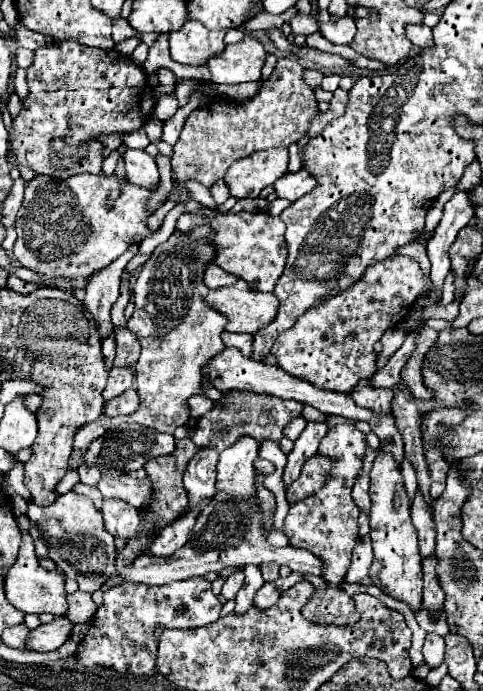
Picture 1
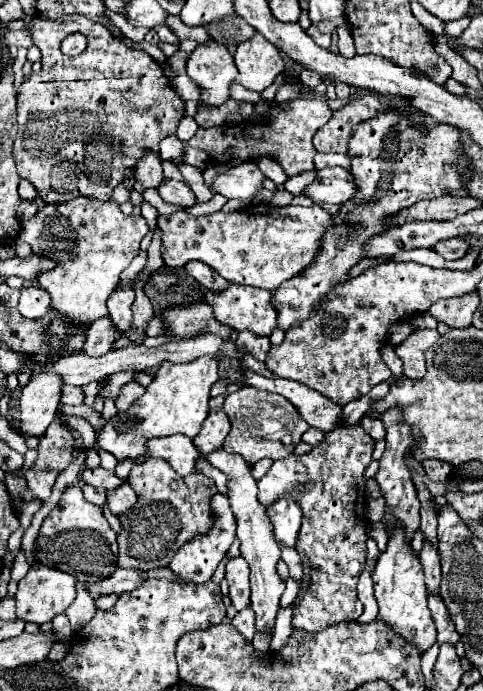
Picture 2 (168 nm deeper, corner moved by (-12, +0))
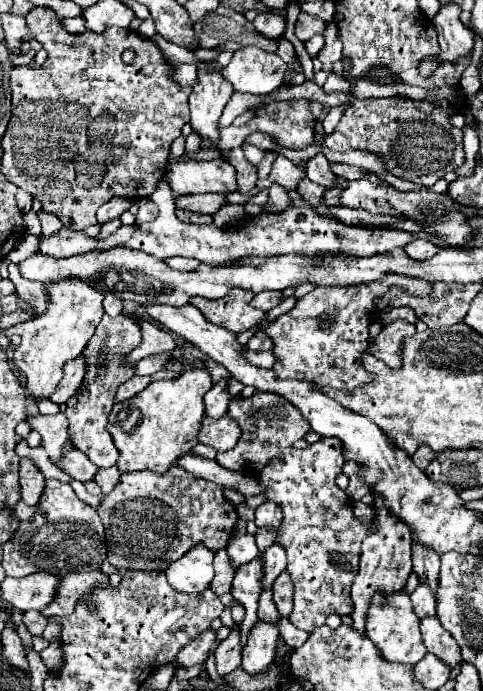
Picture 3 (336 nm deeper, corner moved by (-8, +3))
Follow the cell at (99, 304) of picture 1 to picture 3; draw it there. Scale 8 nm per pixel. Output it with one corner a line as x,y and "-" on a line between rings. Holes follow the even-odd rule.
76,357
76,359
70,361
70,363
66,363
66,365
64,365
62,383
56,387
56,391
54,391
54,395
50,397
50,401
58,403
58,405
66,403
68,397
70,397
72,393
76,393
76,387
80,387
84,373
86,373
86,365
84,365
84,361
82,361
80,357

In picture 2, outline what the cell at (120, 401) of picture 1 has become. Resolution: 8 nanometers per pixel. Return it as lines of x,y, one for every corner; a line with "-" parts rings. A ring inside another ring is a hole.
128,382
126,386
122,386
122,392
120,392
118,400
116,400
116,408
118,408
120,412
128,410
144,392
146,392
144,386
140,386
140,384
136,384
136,382

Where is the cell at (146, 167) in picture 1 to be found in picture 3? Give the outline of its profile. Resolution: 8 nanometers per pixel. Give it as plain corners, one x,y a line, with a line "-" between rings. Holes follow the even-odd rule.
182,195
176,199
176,207
178,209
186,209
186,211
194,211
194,213
208,213
214,215
216,211
220,211
226,205
226,197
228,195

